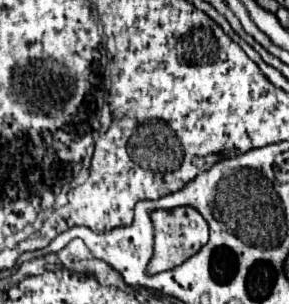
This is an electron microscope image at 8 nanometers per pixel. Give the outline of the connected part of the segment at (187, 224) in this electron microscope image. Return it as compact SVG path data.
M177 207L177 209L171 209L171 211L157 209L149 215L151 215L151 221L153 221L153 229L155 229L155 251L153 251L153 257L147 265L149 275L155 275L155 273L161 273L161 271L167 271L167 269L181 265L185 259L195 255L209 239L207 221L193 207Z

